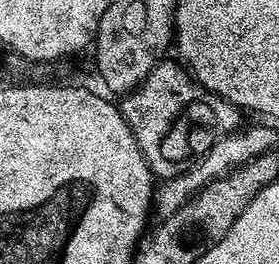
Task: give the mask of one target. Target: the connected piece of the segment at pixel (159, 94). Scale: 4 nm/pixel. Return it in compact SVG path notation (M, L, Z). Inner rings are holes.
M167 57L160 61L139 86L122 96L121 102L125 121L152 172L160 180L179 174L184 165L192 162L191 150L199 143L199 127L216 127L219 133L230 133L240 126L241 116L240 108L205 90L192 79L182 62L172 59Z

